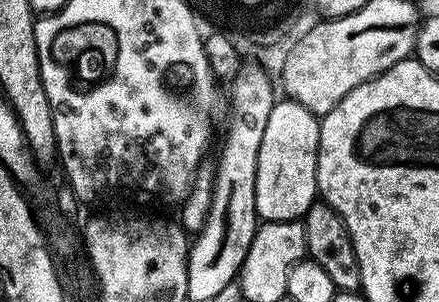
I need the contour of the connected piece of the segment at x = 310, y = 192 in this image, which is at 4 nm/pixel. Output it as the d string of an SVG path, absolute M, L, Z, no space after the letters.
M294 101L276 102L257 153L255 214L268 223L299 221L317 199L317 157L320 120Z

